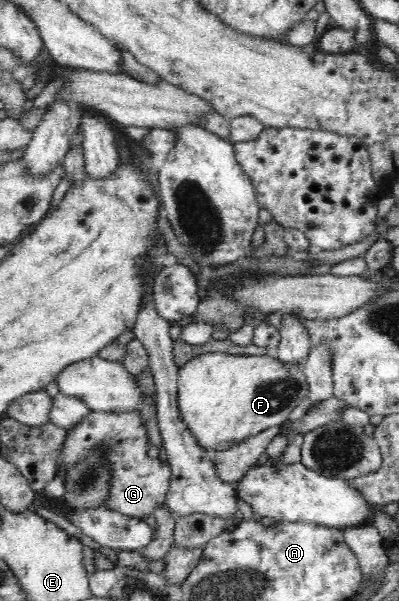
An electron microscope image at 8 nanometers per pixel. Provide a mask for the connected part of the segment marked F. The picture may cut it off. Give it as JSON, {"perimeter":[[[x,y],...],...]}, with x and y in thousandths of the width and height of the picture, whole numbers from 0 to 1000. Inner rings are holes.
{"perimeter":[[[667,586],[654,591],[511,587],[489,592],[446,617],[446,672],[456,696],[491,727],[494,737],[526,754],[571,752],[586,740],[659,715],[707,709],[744,674],[769,667],[774,649],[759,604],[714,604],[687,589]]]}

